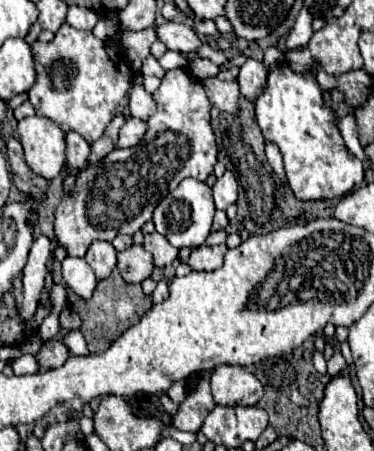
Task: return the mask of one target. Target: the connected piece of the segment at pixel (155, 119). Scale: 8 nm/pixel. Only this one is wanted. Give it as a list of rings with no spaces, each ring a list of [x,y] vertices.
[[[184,69],[166,71],[160,89],[154,93],[154,101],[158,111],[148,119],[148,131],[136,147],[130,149],[114,149],[110,151],[100,163],[88,165],[76,177],[74,193],[66,195],[56,209],[54,233],[56,241],[66,247],[70,257],[84,257],[86,249],[92,241],[112,241],[118,233],[132,235],[138,231],[146,221],[152,219],[156,205],[178,187],[178,183],[186,177],[194,177],[198,181],[206,181],[216,165],[216,143],[214,143],[214,129],[210,123],[210,101],[206,97],[204,85],[198,77]]]

